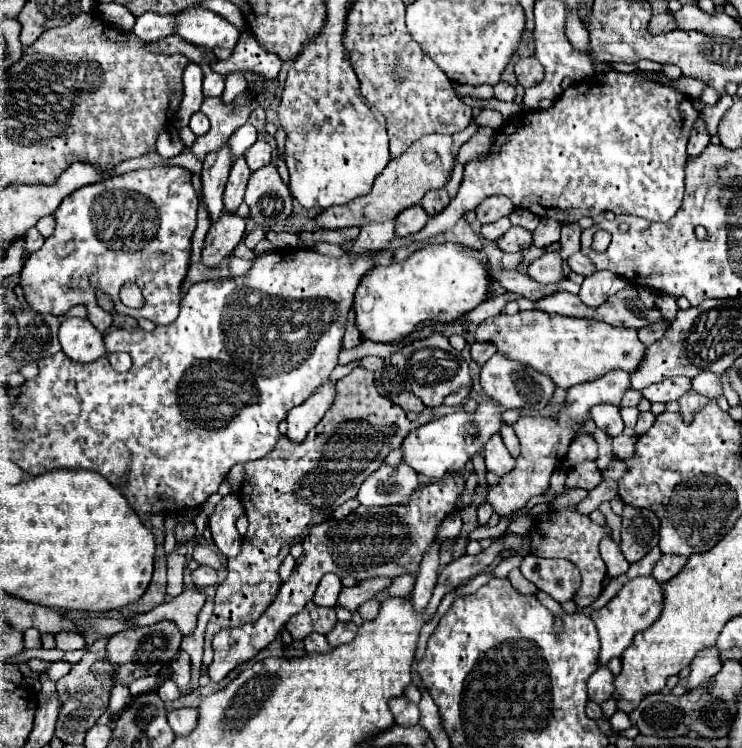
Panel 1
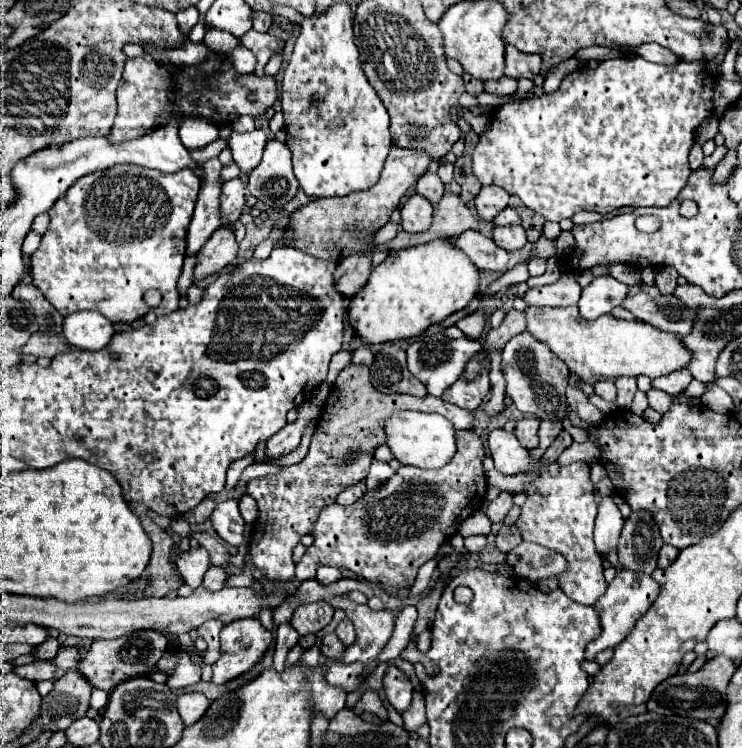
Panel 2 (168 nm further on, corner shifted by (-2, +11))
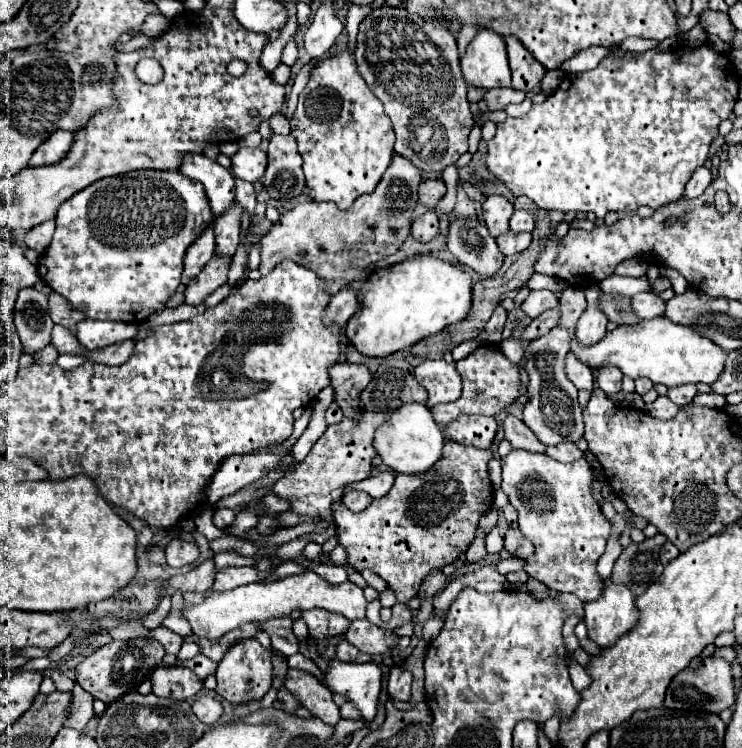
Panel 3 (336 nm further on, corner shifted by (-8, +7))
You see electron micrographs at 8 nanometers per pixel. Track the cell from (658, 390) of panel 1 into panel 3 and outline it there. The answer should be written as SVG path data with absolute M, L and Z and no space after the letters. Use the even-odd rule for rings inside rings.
M695 384L671 388L667 396L669 396L669 400L671 400L673 404L677 404L677 406L687 406L687 404L695 398Z

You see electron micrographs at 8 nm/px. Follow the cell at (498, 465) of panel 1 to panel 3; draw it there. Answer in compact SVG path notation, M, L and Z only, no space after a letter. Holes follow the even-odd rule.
M513 450L509 456L501 458L501 468L503 468L501 488L509 496L509 502L519 514L519 530L535 546L535 552L525 560L525 572L555 592L575 594L581 602L595 600L603 592L603 580L597 576L595 566L601 554L605 552L611 524L601 514L599 502L591 496L591 476L593 476L591 466L585 462L585 458L563 464L545 454Z

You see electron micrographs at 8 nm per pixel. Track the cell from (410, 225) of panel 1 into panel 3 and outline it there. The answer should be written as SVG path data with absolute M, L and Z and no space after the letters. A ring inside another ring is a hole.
M427 210L423 216L413 220L411 226L411 236L419 242L427 242L439 234L439 220L433 210Z

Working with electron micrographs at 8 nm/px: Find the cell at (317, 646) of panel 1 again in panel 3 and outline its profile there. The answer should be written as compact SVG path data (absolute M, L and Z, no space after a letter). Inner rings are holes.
M343 640L339 646L337 646L337 660L341 662L371 662L373 658L369 654L363 654L359 652L353 644L349 644L347 640Z

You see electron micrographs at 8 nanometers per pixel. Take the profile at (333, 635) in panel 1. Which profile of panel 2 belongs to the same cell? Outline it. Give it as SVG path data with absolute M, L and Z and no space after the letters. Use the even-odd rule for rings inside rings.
M349 618L341 620L341 622L339 622L339 626L337 626L337 630L335 630L335 634L339 636L339 640L341 640L345 646L353 644L353 642L355 642L355 630L353 630L353 622L351 622Z

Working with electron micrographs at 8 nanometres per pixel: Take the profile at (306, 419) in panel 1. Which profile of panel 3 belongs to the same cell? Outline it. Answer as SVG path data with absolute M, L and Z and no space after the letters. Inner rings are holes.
M255 452L243 456L229 456L223 466L215 472L211 484L205 490L207 504L215 506L221 498L235 494L243 486L265 476L269 470L275 470L283 456L271 452Z

